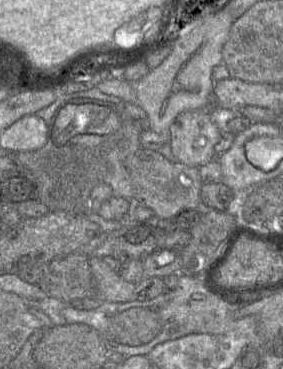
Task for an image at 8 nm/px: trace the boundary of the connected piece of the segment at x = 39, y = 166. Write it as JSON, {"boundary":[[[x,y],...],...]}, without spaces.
{"boundary":[[[96,87],[74,93],[59,93],[58,90],[56,100],[34,115],[42,118],[47,124],[46,144],[38,150],[19,152],[18,159],[35,177],[38,199],[48,207],[49,211],[88,214],[91,191],[99,183],[110,185],[113,196],[127,199],[133,197],[131,177],[127,170],[127,157],[141,148],[140,135],[145,130],[140,130],[127,113],[125,101],[104,94]]]}

